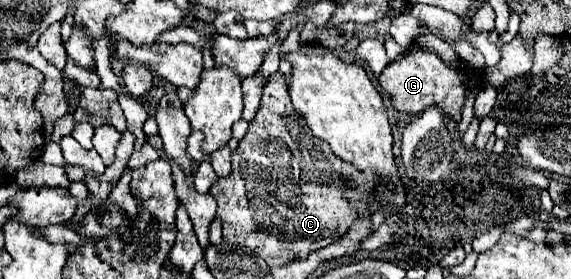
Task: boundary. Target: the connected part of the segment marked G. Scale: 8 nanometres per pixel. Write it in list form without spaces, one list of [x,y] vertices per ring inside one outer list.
[[[412,43],[402,59],[392,61],[386,65],[386,69],[378,77],[380,87],[384,93],[390,97],[392,105],[396,111],[404,115],[418,115],[426,107],[440,107],[444,115],[460,123],[462,119],[462,107],[466,103],[466,91],[468,91],[468,81],[482,81],[482,71],[476,71],[474,67],[466,65],[464,61],[458,61],[456,65],[440,61],[440,57],[426,49],[420,47],[418,43]]]

